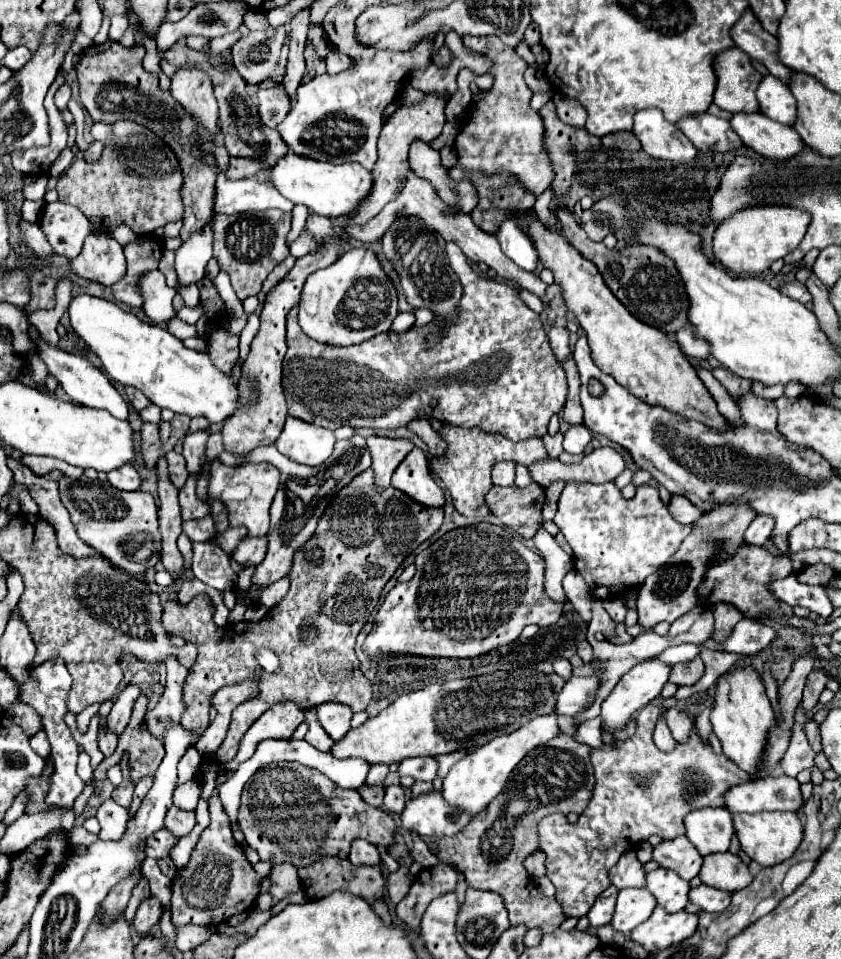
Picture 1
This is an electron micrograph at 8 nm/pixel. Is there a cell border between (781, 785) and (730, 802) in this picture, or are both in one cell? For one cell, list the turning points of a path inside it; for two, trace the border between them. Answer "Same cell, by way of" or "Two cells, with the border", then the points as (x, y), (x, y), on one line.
Same cell, by way of (756, 802)

